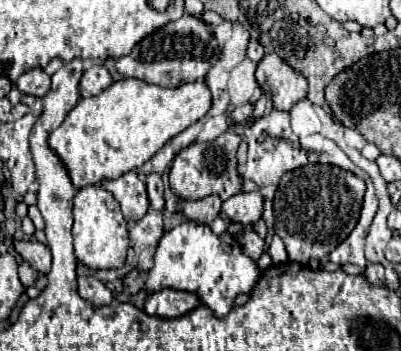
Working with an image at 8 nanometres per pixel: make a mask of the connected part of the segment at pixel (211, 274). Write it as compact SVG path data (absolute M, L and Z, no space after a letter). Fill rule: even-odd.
M184 221L162 235L156 247L154 267L146 275L146 291L156 293L166 287L190 291L196 293L200 301L216 313L216 317L224 317L234 307L236 295L250 293L258 277L260 269L256 261L242 253L236 237L228 233L214 235L204 223Z

